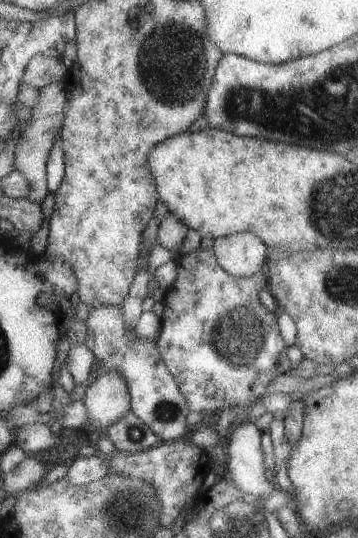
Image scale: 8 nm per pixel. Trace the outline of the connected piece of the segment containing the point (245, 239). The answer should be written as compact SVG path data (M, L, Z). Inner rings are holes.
M241 231L215 238L211 251L224 272L239 278L263 271L268 254L268 248L257 236Z

